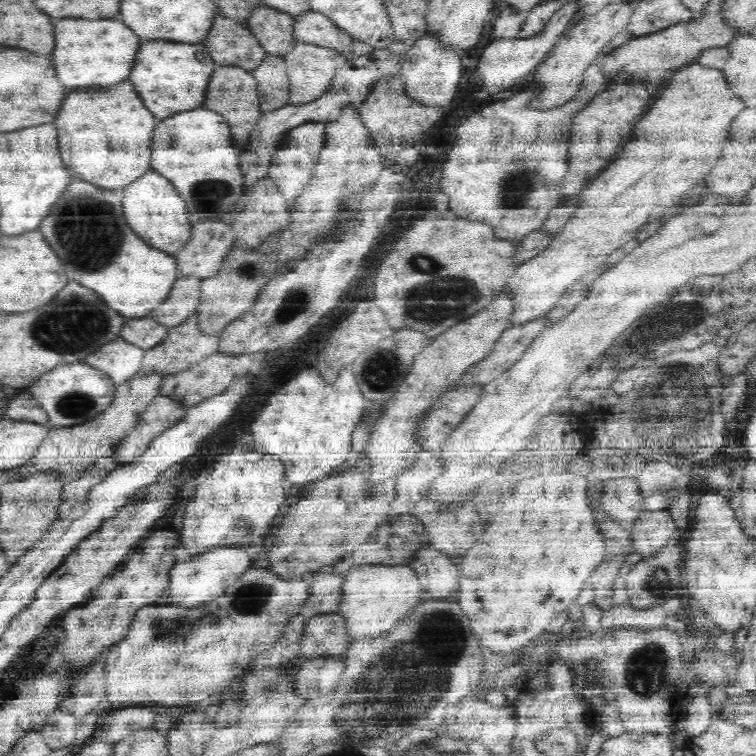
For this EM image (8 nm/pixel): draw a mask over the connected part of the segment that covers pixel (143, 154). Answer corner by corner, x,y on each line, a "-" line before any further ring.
130,80
116,86
96,86
88,92
72,92
64,100
58,117
54,120
62,160
80,178
99,188
114,190
127,187
138,180
152,166
152,136
156,116
146,108

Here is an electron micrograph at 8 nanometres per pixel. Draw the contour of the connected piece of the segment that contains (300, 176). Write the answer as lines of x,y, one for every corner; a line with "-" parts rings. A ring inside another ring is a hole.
272,164
270,176
274,176
280,184
280,190
286,194
284,198
288,202
294,202
294,198
302,192
304,184
312,178
312,166
288,166
288,164
-
304,182
304,184
302,184

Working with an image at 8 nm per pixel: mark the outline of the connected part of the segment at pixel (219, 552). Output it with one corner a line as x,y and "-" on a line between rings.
228,548
215,549
204,556
190,558
188,562
178,562
168,572
166,604
164,605
180,609
194,609
202,604
213,602
216,596
220,596
224,590
224,585
232,583
232,580
236,580
236,576
248,570
251,562
246,551

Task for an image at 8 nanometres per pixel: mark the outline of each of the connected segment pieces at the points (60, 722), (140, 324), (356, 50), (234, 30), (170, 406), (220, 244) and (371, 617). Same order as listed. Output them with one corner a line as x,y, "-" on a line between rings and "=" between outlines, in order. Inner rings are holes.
57,708
46,715
45,723
38,731
54,750
62,750
76,742
78,721
72,713
=
151,316
128,319
122,331
121,339
139,346
145,351
166,340
169,332
163,324
156,322
=
310,11
297,17
294,35
298,41
328,45
329,48
343,53
347,60
365,56
373,50
370,43
360,41
340,27
332,17
318,11
=
224,16
216,18
212,36
204,42
218,66
234,65
254,71
267,58
267,51
250,28
=
164,396
154,397
141,414
136,426
114,448
111,456
113,462
117,466
123,465
144,454
152,437
175,423
184,413
185,407
177,406
173,400
=
208,220
192,228
192,240
184,250
175,253
182,276
194,275
201,279
216,276
228,252
235,248
236,231
222,220
=
376,564
358,566
356,570
348,572
343,588
344,600
338,613
347,617
353,640
361,636
380,636
392,630
426,599
419,573
408,564
394,568

